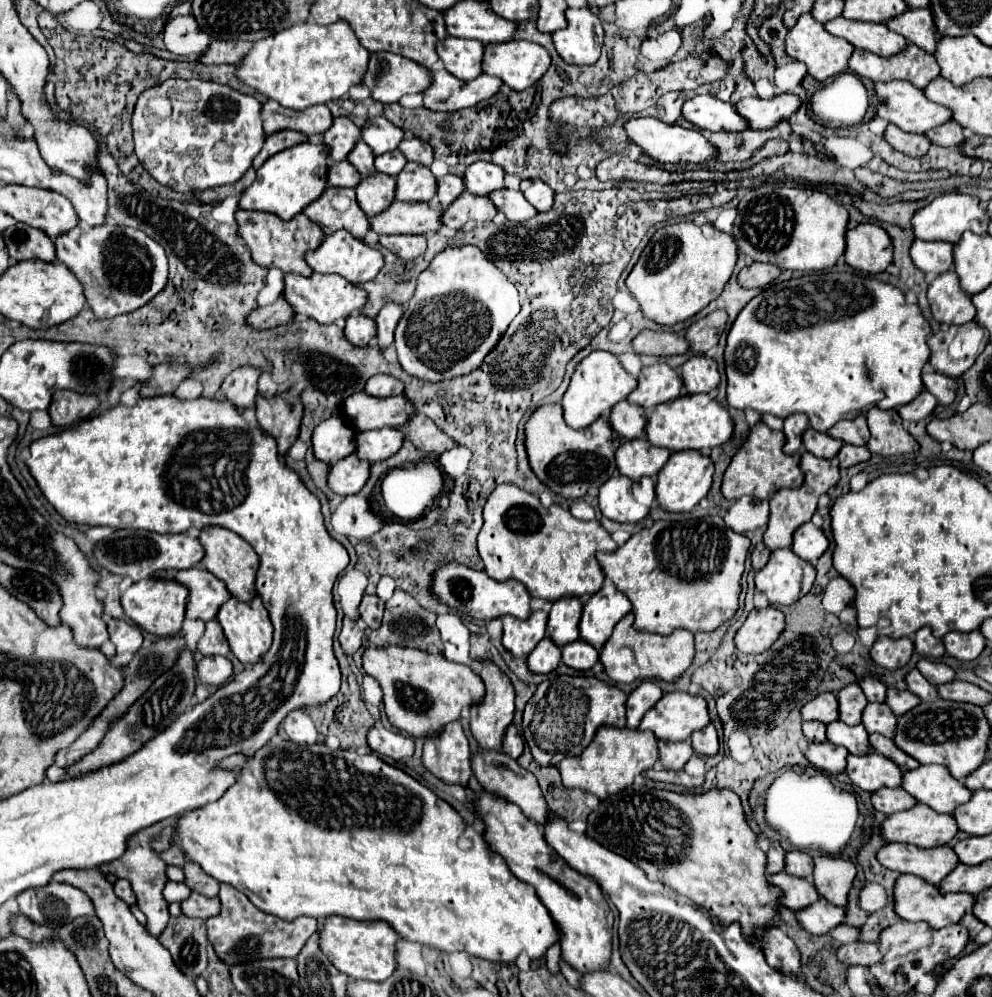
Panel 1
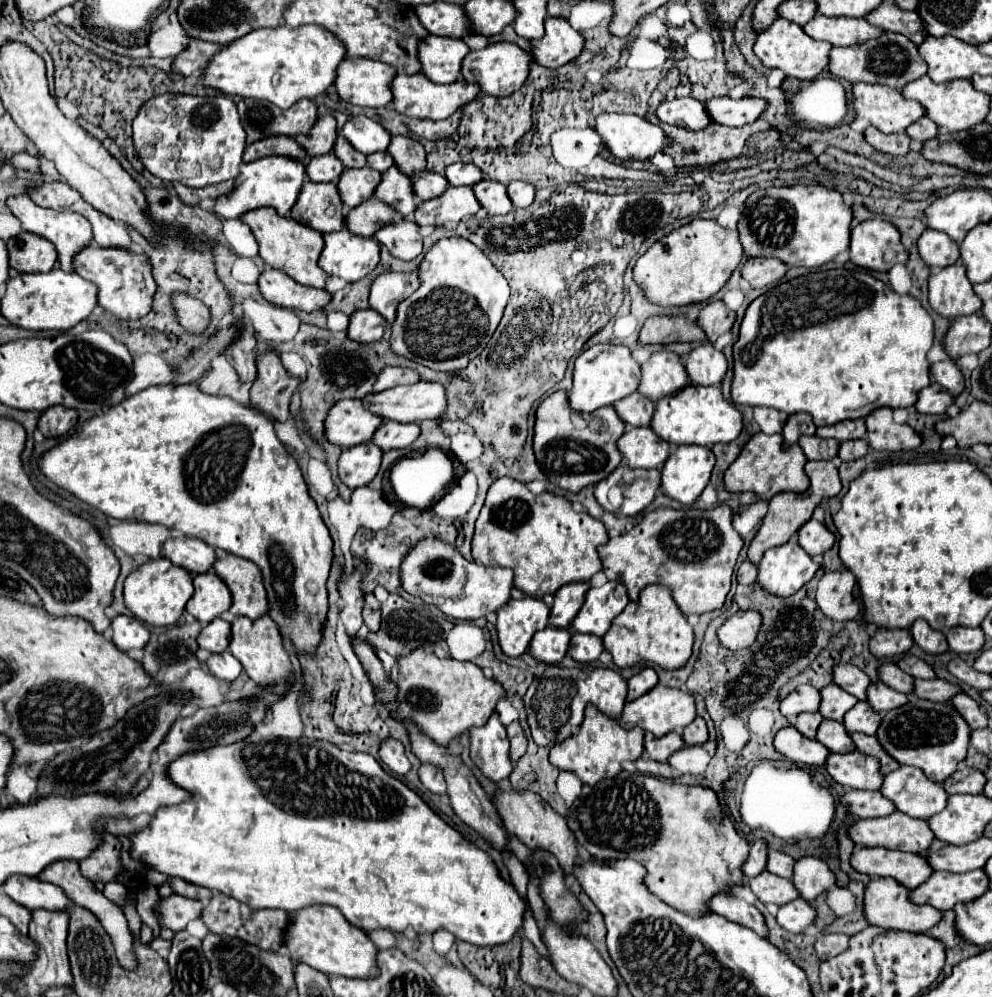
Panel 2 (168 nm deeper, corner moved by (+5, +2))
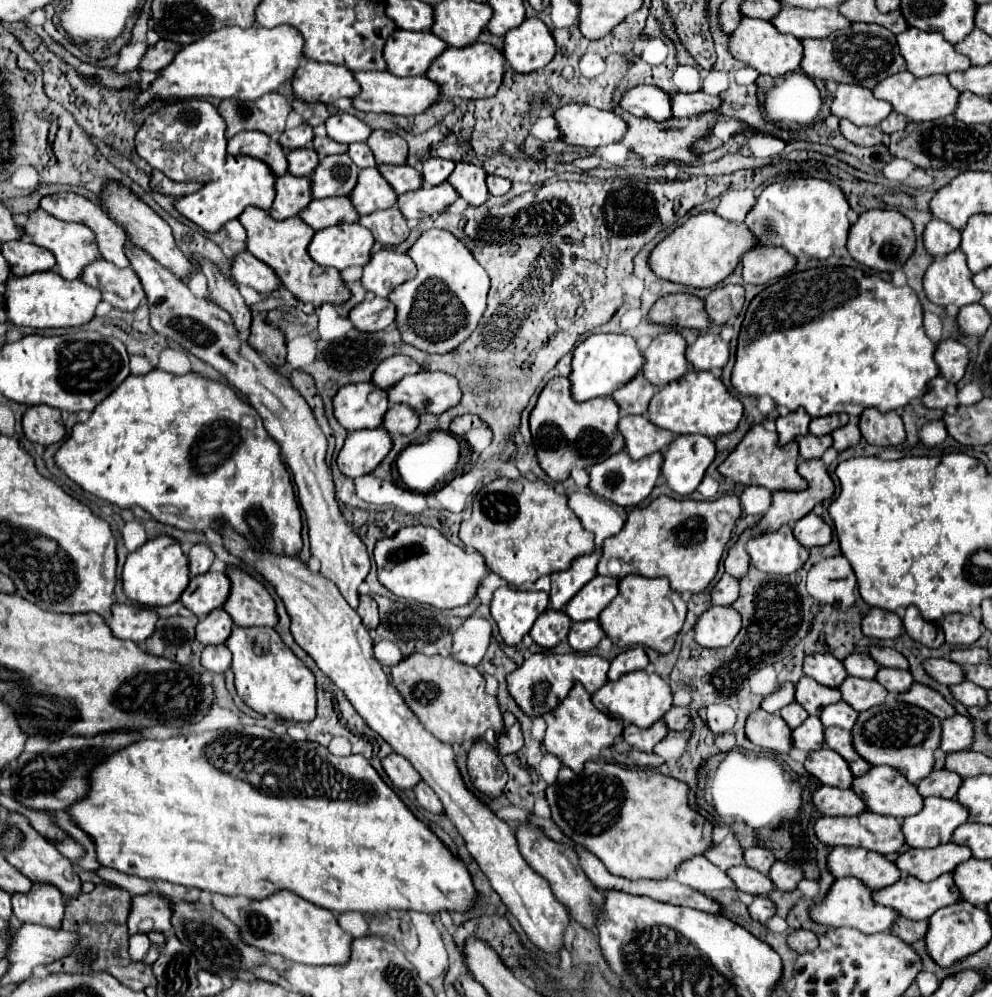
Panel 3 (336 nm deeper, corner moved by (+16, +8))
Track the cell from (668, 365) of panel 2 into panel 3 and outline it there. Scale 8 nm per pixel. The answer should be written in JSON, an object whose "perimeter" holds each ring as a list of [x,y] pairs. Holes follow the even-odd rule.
{"perimeter":[[[676,330],[658,334],[644,350],[644,378],[654,386],[670,384],[682,378],[690,368],[686,360],[686,346],[684,336]]]}

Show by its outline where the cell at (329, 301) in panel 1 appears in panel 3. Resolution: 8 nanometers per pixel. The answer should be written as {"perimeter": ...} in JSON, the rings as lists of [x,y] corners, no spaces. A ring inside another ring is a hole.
{"perimeter":[[[240,252],[232,258],[232,278],[236,284],[250,286],[260,294],[270,294],[278,288],[278,278],[270,266],[254,258],[250,252]]]}

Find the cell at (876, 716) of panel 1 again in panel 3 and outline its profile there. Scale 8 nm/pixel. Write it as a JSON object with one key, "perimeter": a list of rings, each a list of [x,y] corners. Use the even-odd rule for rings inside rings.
{"perimeter":[[[838,702],[838,704],[830,704],[822,710],[820,714],[820,722],[824,726],[838,726],[838,728],[844,728],[844,730],[850,730],[852,724],[856,722],[856,710],[850,708],[848,704],[844,702]]]}

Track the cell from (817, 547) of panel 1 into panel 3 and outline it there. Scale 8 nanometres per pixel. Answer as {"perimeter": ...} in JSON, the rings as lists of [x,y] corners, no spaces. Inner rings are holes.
{"perimeter":[[[810,512],[794,524],[794,536],[806,548],[826,546],[832,540],[832,528],[820,516]]]}

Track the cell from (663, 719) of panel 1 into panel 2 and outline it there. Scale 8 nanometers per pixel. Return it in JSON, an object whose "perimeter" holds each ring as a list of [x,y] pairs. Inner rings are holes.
{"perimeter":[[[657,684],[647,696],[637,698],[635,702],[627,702],[623,708],[623,716],[619,720],[619,724],[627,730],[631,728],[643,728],[645,732],[653,732],[655,736],[665,736],[669,732],[679,732],[683,730],[687,724],[691,724],[697,718],[697,710],[695,710],[695,696],[677,688],[669,688],[669,686],[661,686]]]}

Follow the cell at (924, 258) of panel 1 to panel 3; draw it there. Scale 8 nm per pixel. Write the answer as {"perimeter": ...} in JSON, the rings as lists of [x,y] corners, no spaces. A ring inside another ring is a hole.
{"perimeter":[[[944,220],[928,222],[924,230],[924,246],[934,258],[942,258],[960,246],[960,230],[952,228]]]}

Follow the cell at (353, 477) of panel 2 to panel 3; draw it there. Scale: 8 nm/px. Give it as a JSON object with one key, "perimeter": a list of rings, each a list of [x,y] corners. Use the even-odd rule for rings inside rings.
{"perimeter":[[[384,428],[350,432],[338,454],[338,468],[350,478],[370,474],[392,450],[392,438]]]}

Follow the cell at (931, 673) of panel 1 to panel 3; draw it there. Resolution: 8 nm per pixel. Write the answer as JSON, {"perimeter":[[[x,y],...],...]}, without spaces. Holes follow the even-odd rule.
{"perimeter":[[[872,646],[870,648],[870,656],[874,658],[874,662],[878,666],[886,666],[886,668],[902,668],[908,670],[908,660],[894,648],[880,648],[880,646]]]}

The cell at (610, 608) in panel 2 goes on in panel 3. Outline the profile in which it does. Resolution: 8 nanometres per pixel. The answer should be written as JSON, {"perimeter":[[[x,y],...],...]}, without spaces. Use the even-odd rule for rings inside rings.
{"perimeter":[[[594,576],[568,604],[566,614],[574,622],[594,620],[606,608],[606,604],[618,594],[618,580],[606,576]]]}

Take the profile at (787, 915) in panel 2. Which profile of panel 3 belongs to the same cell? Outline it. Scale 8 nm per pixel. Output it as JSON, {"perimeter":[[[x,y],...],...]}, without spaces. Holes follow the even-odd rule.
{"perimeter":[[[754,896],[752,904],[748,904],[748,912],[750,912],[752,920],[766,922],[770,916],[774,916],[776,908],[774,908],[774,904],[766,896]]]}

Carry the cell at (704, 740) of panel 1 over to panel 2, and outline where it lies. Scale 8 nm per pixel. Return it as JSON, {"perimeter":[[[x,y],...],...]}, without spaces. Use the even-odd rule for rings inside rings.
{"perimeter":[[[697,716],[695,722],[691,722],[689,726],[683,728],[683,740],[689,746],[693,746],[693,744],[705,744],[709,740],[707,726],[705,726],[705,720],[701,716]]]}

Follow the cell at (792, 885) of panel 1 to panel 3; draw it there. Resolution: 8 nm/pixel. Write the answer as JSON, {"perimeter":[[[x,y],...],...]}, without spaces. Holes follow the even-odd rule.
{"perimeter":[[[744,864],[730,868],[726,874],[732,878],[736,890],[740,890],[740,892],[746,892],[752,896],[768,896],[774,890],[774,884],[768,880],[768,876],[752,870]]]}

